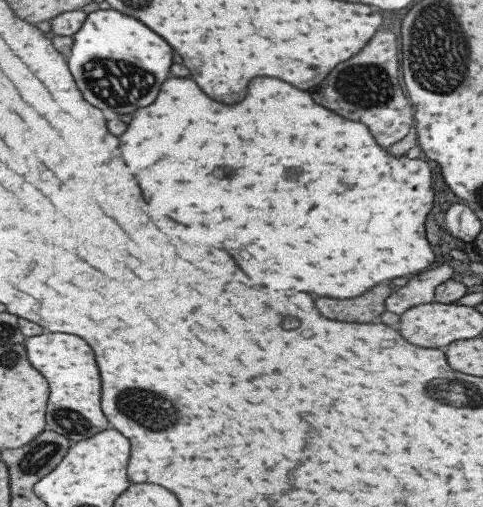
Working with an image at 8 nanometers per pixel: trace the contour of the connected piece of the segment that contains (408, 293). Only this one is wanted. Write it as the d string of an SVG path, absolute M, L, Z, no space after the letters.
M448 261L436 269L414 275L412 279L408 279L408 283L404 287L400 287L398 291L394 291L386 297L386 301L384 301L386 311L399 316L409 307L432 302L434 288L440 282L450 280L450 275L452 275L452 269L450 269Z

